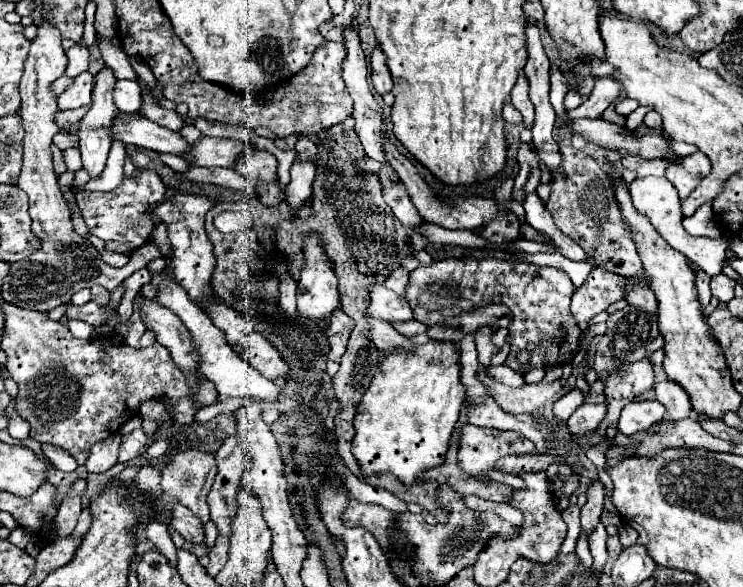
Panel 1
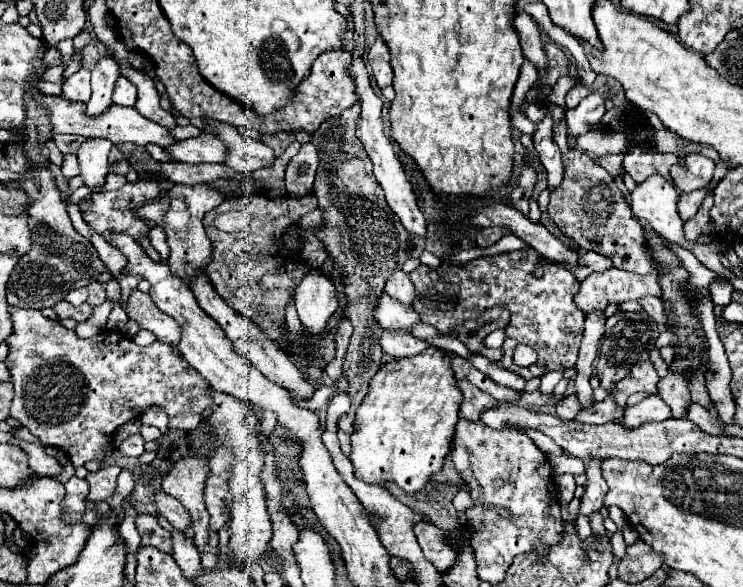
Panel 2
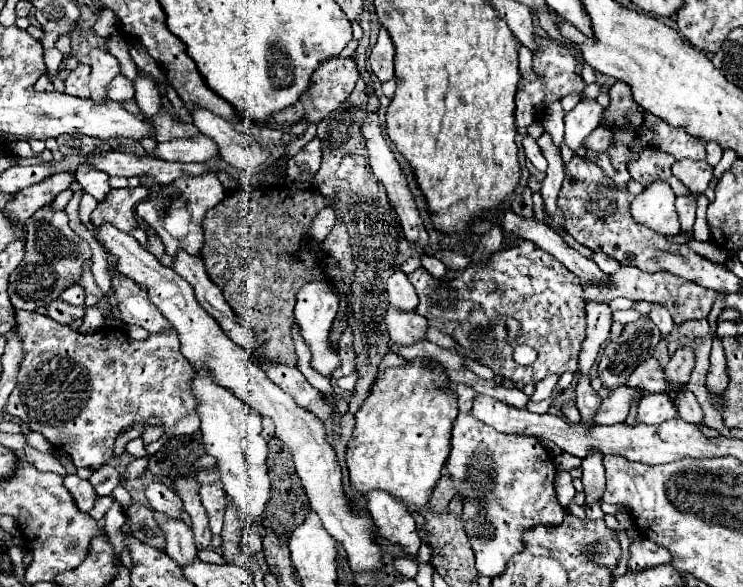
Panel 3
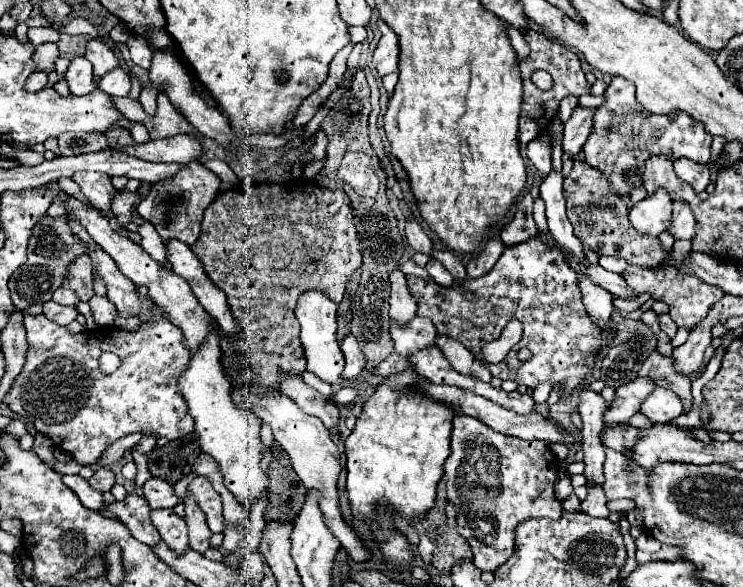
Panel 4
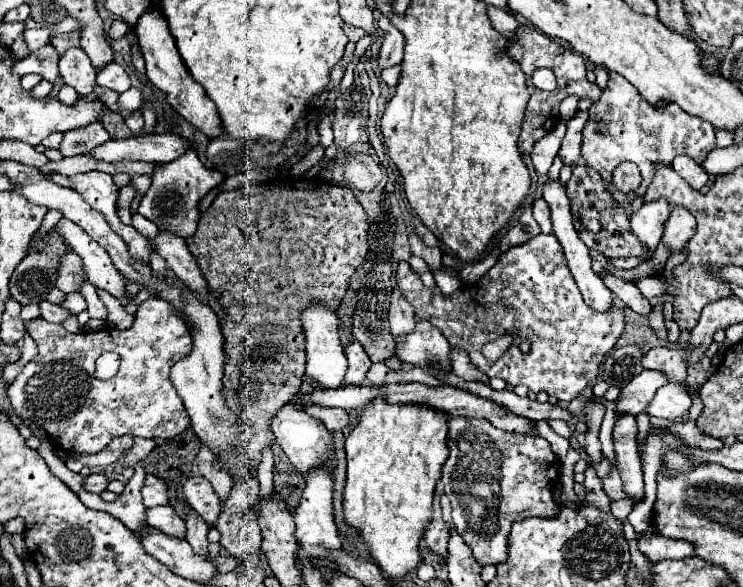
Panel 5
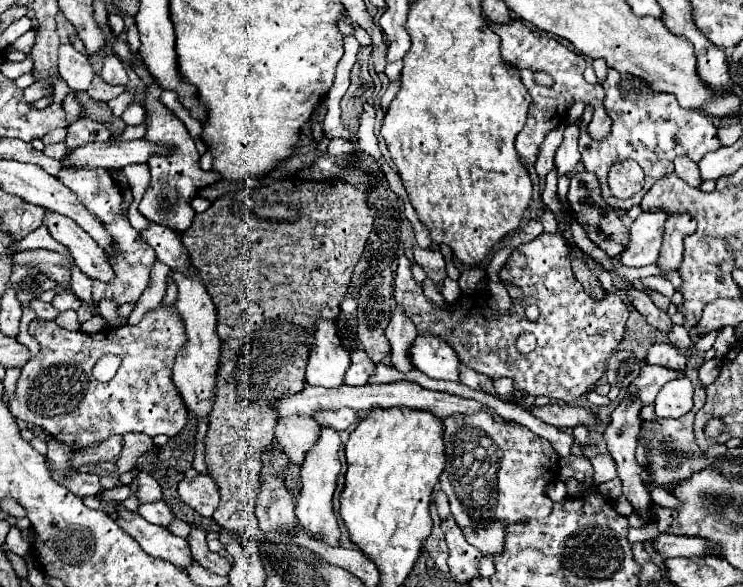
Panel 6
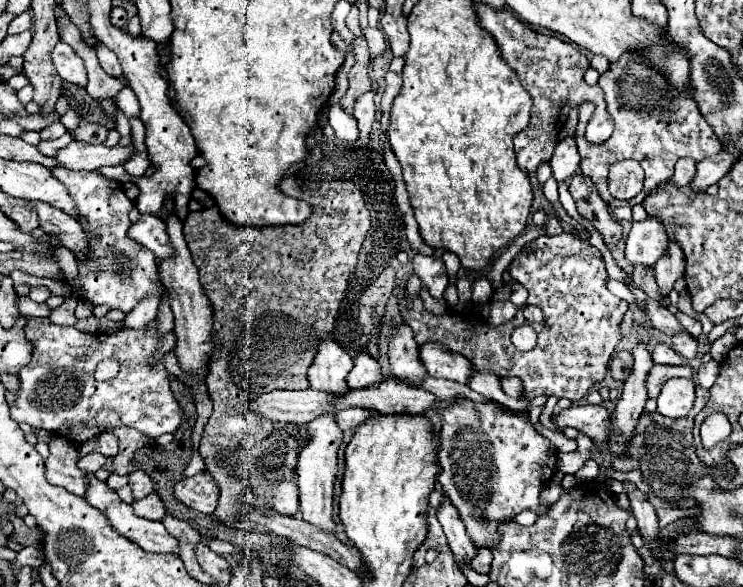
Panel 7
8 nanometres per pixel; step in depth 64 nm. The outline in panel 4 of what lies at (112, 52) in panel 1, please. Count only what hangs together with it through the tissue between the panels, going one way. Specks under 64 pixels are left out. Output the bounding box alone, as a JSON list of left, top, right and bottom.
[140,86,158,116]

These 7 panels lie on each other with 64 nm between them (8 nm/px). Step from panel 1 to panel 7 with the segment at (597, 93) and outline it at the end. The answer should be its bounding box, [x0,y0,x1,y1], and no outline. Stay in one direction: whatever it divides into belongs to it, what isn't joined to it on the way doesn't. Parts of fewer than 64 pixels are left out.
[550,138,580,182]

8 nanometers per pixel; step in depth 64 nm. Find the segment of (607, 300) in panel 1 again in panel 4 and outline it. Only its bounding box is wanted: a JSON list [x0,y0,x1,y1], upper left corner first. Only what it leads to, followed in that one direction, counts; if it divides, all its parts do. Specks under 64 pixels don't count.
[622,266,724,328]

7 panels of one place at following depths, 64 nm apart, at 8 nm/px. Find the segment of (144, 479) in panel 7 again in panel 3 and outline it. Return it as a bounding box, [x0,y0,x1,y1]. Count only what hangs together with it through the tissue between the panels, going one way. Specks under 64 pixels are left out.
[146,482,182,518]

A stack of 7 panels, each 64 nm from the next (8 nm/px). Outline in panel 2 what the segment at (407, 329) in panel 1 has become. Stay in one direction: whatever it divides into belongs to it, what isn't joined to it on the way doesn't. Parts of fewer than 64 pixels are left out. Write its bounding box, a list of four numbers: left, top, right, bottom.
[412,322,442,340]

